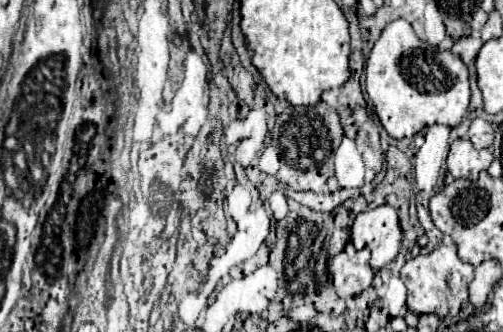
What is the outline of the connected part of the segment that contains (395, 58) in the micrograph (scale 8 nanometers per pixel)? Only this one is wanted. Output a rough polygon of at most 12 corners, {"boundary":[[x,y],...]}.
{"boundary":[[393,20],[365,86],[391,138],[457,128],[467,66]]}

